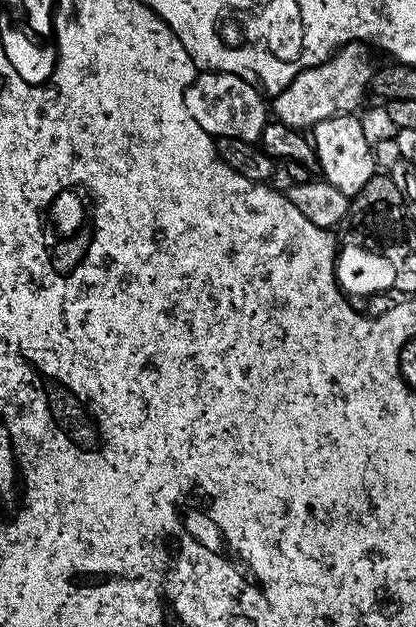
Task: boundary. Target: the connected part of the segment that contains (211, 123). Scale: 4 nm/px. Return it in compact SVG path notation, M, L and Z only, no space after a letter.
M198 73L197 78L187 88L185 103L187 112L195 116L195 124L199 124L199 128L213 135L214 139L234 138L254 144L260 143L261 133L267 121L267 115L265 115L267 102L262 91L256 86L247 84L247 80L234 74Z

